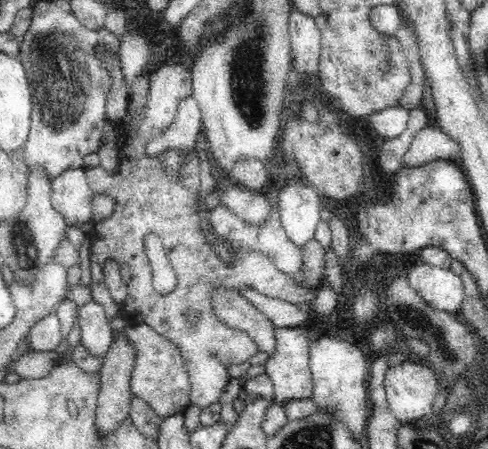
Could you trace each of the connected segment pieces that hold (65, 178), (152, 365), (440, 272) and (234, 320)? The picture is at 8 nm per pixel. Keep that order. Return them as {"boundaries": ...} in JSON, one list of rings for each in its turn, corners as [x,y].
{"boundaries":[[[[66,170],[52,180],[52,206],[66,218],[70,228],[92,220],[92,196],[84,170]]],[[[136,324],[124,328],[126,342],[136,350],[132,368],[132,396],[150,406],[152,412],[162,416],[162,420],[184,414],[190,408],[190,376],[186,362],[180,358],[180,348],[166,340],[162,334],[154,332],[148,324]]],[[[416,262],[408,266],[406,276],[412,288],[424,298],[424,302],[434,306],[436,310],[450,314],[460,312],[466,294],[460,274],[446,268],[430,266],[426,262]]],[[[216,288],[216,292],[212,290],[212,298],[216,306],[214,312],[226,326],[248,334],[260,352],[274,354],[278,344],[274,336],[276,326],[256,306],[252,306],[246,296],[230,288]]]]}

